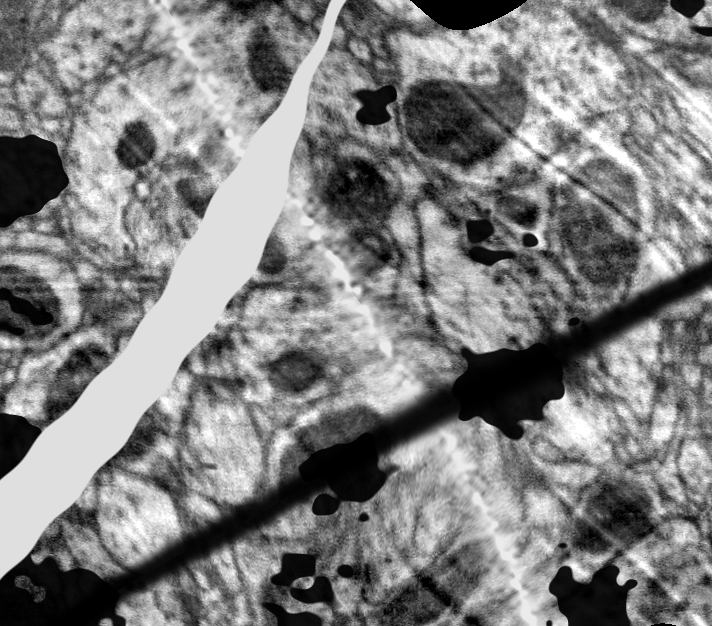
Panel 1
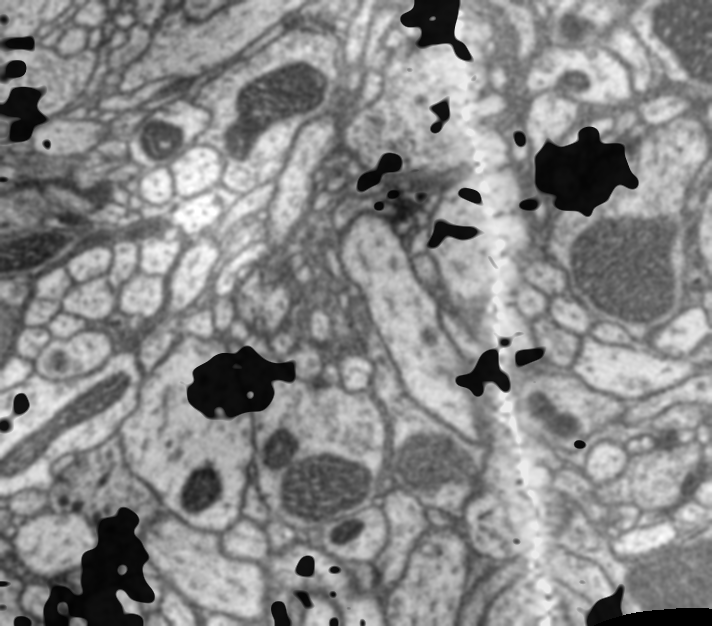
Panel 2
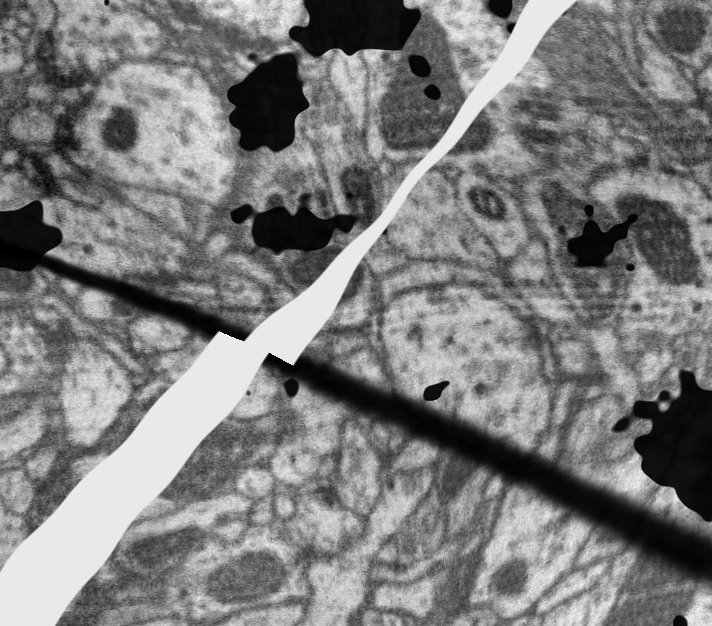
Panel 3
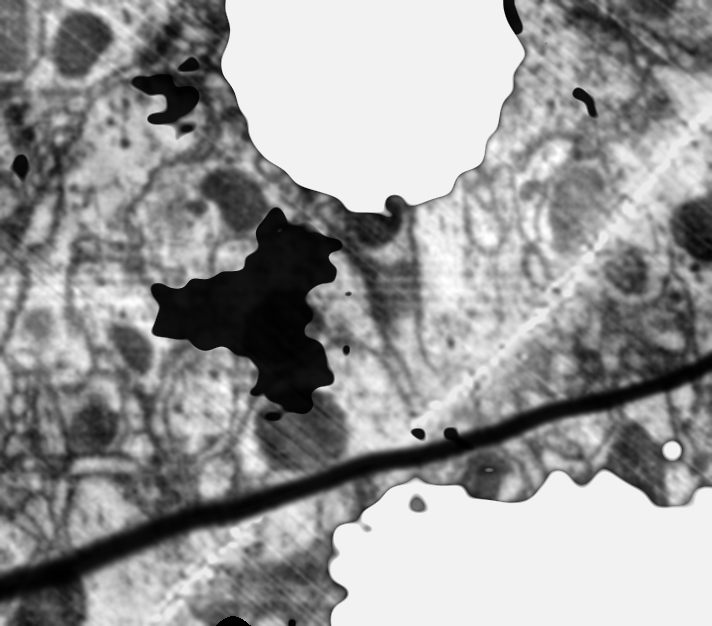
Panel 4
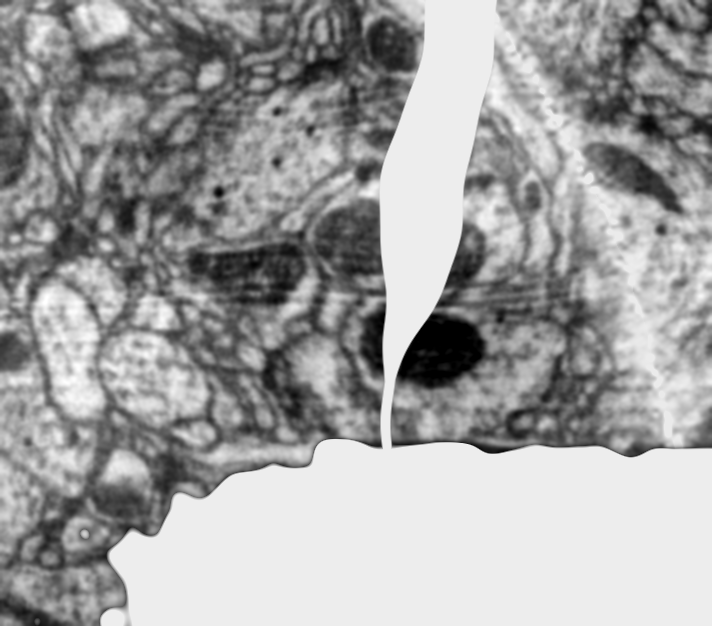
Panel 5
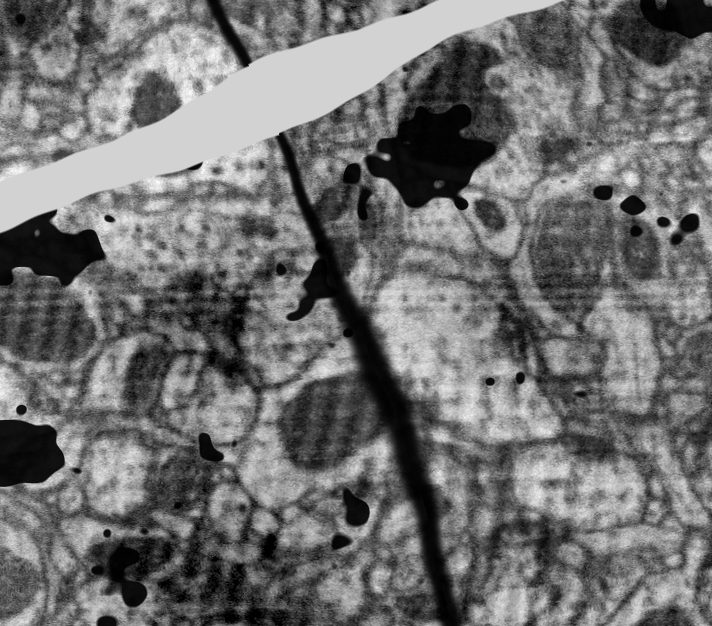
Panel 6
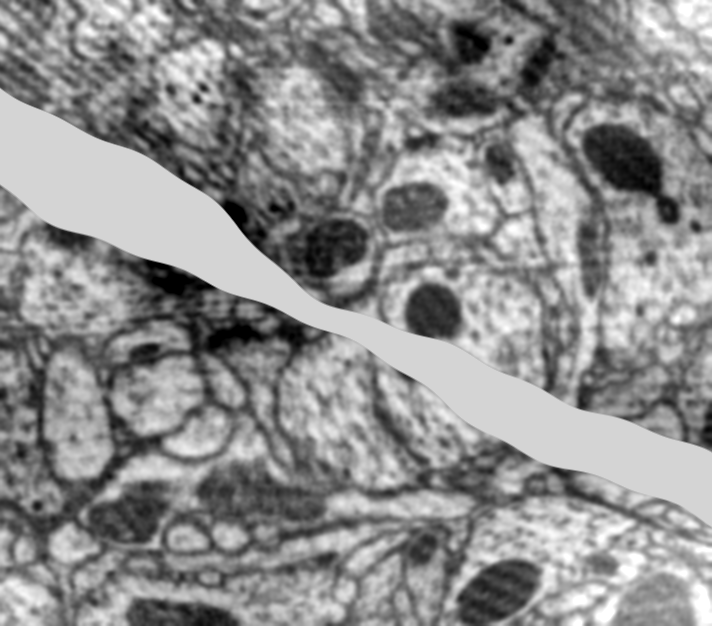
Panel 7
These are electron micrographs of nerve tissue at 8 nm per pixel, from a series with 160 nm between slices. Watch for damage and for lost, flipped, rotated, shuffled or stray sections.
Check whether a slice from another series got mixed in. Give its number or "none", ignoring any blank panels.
2

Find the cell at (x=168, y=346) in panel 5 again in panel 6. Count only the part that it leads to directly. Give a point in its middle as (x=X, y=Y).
(x=180, y=383)

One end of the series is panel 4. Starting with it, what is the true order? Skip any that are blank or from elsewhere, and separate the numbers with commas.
4, 1, 6, 3, 7, 5

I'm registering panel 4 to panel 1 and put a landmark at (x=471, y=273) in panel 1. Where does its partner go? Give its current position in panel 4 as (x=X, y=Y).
(x=457, y=267)

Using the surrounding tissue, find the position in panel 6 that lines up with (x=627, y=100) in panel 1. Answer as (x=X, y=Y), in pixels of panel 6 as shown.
(x=636, y=131)

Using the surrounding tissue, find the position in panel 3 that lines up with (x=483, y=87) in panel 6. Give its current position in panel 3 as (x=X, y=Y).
(x=454, y=60)

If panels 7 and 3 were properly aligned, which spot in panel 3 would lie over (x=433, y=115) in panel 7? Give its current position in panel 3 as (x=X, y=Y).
(x=398, y=136)

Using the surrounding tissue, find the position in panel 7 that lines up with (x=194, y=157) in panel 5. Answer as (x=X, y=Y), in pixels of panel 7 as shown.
(x=215, y=121)

